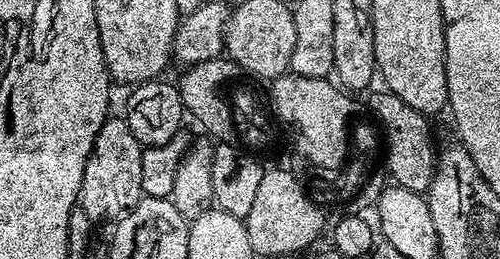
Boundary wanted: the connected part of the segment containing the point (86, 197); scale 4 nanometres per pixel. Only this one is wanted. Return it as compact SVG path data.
M111 115L99 129L99 134L95 137L95 143L92 145L91 155L88 156L87 165L84 168L83 183L80 187L78 197L79 207L88 215L89 220L94 223L100 221L110 221L120 218L123 214L129 212L141 200L142 189L142 144L135 139L134 132L130 125L126 123L124 116Z

